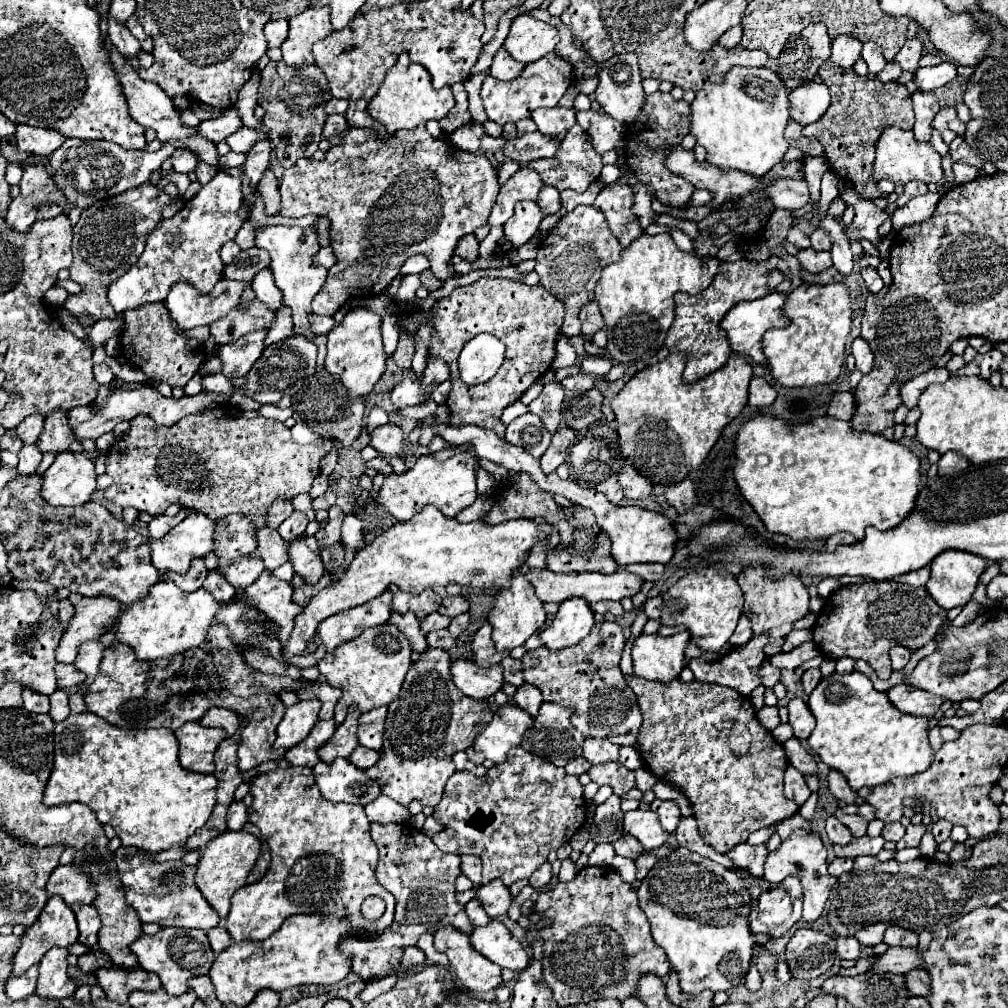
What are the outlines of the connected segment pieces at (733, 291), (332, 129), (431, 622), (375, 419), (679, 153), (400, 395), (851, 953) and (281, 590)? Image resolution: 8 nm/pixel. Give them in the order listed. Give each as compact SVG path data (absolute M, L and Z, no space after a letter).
M772 258L766 262L750 262L750 260L722 262L716 278L704 292L696 296L676 296L676 318L668 330L666 348L670 352L686 354L686 370L684 370L686 384L716 372L728 362L728 358L732 356L732 348L728 346L720 322L726 316L726 312L738 302L758 300L768 294L766 280L768 280L768 270L772 268L776 268L776 262L772 262Z
M330 114L326 118L326 126L324 126L324 138L330 138L330 136L336 136L336 134L342 134L348 130L348 122L342 114Z
M438 612L428 614L424 620L420 620L420 628L422 628L424 634L434 632L434 630L440 630L440 628L448 628L448 616L442 616Z
M372 408L368 414L368 432L372 432L378 426L384 426L384 424L388 424L388 414L380 408Z
M664 146L664 166L674 172L676 176L686 178L696 188L708 188L716 194L716 198L710 202L710 206L720 206L722 200L728 196L740 198L758 186L758 180L750 174L738 172L738 170L716 170L716 166L708 162L698 162L692 150L684 150L678 146Z
M408 372L406 378L404 378L400 384L396 384L396 388L392 390L392 398L390 398L390 400L392 400L392 404L394 404L396 408L416 406L416 404L422 400L420 390L422 390L420 380L418 380L412 372Z
M854 936L836 938L836 952L842 960L858 960L860 958L860 942Z
M266 570L252 586L238 594L250 598L258 610L268 614L278 624L278 638L284 644L290 638L296 614L302 610L298 604L294 604L292 592L294 586L290 582L284 582Z

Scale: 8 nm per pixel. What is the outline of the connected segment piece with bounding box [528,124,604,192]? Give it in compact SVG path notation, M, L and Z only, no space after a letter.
M578 124L566 134L566 138L560 142L558 152L552 158L544 158L544 160L536 160L536 162L528 164L528 168L536 170L540 174L544 184L550 184L558 190L568 190L570 188L570 190L576 190L576 192L588 190L588 186L600 178L602 166L604 164L602 164L600 156L596 154L594 146L590 142L586 142L584 130Z

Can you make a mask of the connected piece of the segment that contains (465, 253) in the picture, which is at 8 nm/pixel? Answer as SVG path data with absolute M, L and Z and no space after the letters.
M474 234L464 236L464 238L458 242L456 254L458 254L458 256L462 256L464 260L468 260L468 262L478 260L478 256L480 256L480 254L478 254L478 240L476 240L476 236L474 236Z

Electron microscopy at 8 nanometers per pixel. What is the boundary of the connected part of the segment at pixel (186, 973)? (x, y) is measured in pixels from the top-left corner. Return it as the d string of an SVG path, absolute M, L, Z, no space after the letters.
M160 928L154 936L142 934L136 942L132 942L132 952L138 956L140 966L148 972L158 974L162 988L170 996L180 996L188 992L188 980L192 976L208 974L212 962L214 962L214 952L210 948L210 942L206 938L204 930L188 930L188 928Z

